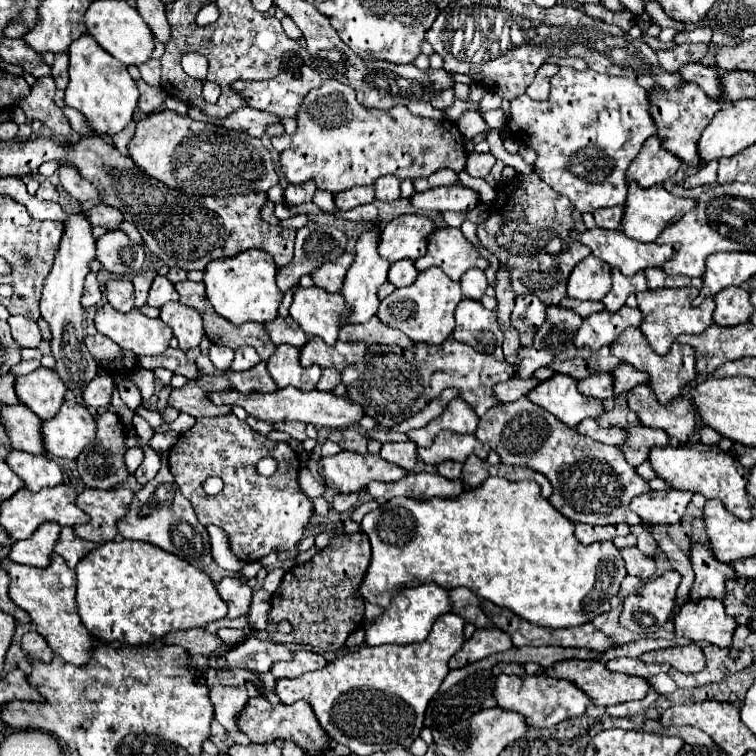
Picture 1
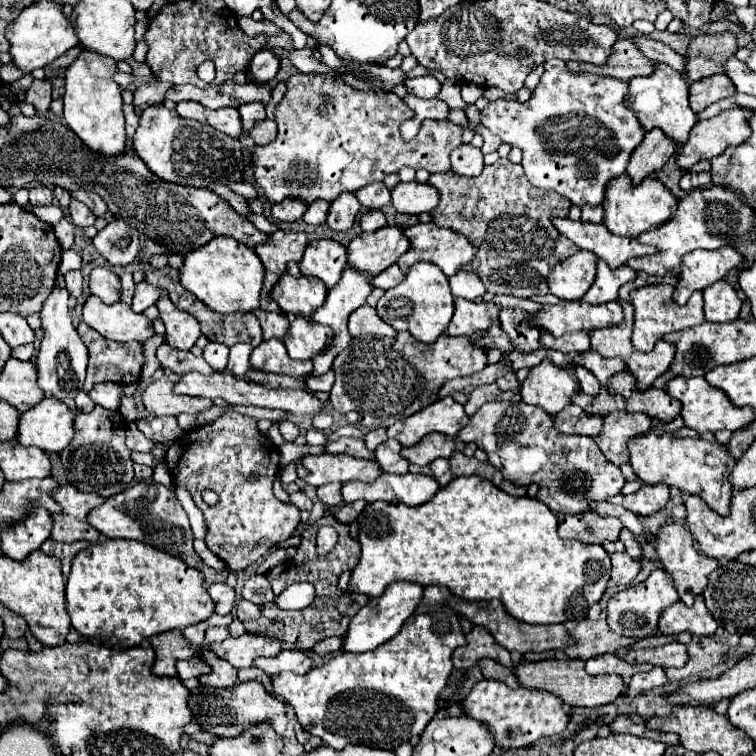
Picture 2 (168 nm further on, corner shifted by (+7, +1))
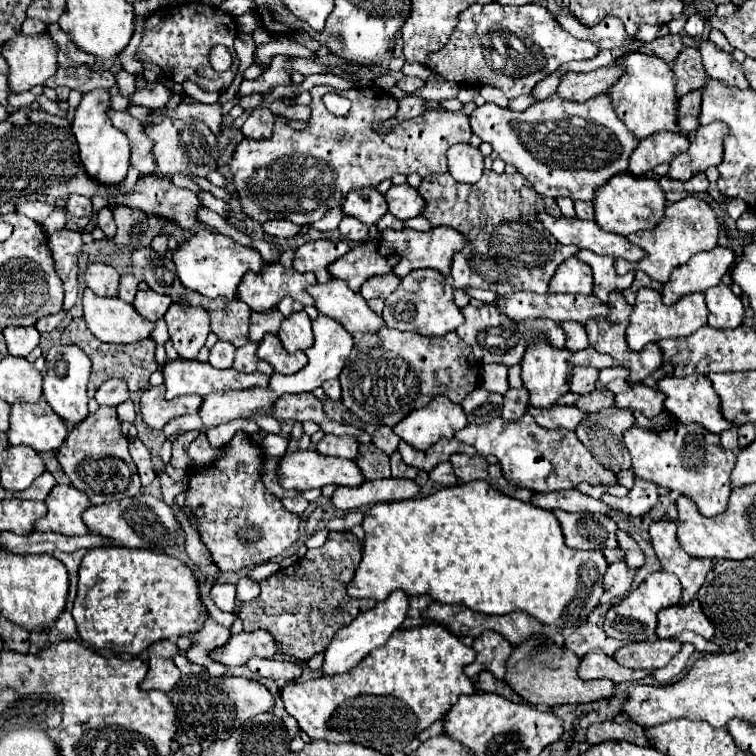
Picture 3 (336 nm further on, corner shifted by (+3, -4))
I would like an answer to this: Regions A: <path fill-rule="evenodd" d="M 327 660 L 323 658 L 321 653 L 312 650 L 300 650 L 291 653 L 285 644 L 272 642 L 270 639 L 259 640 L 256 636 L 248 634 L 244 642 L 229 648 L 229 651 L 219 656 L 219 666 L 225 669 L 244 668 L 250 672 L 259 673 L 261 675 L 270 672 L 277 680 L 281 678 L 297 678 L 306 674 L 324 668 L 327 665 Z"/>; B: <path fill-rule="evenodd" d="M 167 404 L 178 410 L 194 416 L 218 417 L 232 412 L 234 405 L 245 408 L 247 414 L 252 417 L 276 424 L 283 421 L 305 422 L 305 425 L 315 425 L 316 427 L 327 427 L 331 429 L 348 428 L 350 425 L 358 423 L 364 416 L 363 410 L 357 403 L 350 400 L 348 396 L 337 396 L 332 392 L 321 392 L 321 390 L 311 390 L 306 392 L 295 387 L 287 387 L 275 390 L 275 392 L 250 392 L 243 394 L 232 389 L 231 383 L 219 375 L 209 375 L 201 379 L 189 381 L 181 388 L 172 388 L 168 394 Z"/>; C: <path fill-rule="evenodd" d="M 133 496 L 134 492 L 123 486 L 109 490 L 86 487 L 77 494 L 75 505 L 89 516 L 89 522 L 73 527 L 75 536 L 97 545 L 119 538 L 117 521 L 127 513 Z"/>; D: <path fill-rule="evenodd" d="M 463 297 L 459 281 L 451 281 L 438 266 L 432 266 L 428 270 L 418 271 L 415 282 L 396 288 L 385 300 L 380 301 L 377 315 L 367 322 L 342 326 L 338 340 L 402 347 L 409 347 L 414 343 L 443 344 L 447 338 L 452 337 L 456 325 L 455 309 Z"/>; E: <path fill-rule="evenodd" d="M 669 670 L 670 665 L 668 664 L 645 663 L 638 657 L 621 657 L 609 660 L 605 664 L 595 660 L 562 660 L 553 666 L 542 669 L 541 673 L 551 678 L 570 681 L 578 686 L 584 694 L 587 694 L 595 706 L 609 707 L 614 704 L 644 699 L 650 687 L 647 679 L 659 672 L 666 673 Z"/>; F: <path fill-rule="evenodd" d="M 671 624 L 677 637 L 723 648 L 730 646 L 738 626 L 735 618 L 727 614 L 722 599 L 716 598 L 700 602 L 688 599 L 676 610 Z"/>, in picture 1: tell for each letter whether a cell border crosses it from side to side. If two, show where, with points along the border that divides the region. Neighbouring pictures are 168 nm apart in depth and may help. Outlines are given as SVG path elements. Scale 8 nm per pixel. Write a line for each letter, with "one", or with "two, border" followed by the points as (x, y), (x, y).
A: two, border (293, 653), (290, 659), (279, 660), (271, 670)
B: two, border (231, 389), (214, 390), (208, 395), (215, 404), (227, 404), (230, 407)
C: one
D: two, border (375, 315), (386, 325), (402, 331), (414, 342)
E: two, border (605, 664), (612, 671), (640, 676), (646, 680)
F: one

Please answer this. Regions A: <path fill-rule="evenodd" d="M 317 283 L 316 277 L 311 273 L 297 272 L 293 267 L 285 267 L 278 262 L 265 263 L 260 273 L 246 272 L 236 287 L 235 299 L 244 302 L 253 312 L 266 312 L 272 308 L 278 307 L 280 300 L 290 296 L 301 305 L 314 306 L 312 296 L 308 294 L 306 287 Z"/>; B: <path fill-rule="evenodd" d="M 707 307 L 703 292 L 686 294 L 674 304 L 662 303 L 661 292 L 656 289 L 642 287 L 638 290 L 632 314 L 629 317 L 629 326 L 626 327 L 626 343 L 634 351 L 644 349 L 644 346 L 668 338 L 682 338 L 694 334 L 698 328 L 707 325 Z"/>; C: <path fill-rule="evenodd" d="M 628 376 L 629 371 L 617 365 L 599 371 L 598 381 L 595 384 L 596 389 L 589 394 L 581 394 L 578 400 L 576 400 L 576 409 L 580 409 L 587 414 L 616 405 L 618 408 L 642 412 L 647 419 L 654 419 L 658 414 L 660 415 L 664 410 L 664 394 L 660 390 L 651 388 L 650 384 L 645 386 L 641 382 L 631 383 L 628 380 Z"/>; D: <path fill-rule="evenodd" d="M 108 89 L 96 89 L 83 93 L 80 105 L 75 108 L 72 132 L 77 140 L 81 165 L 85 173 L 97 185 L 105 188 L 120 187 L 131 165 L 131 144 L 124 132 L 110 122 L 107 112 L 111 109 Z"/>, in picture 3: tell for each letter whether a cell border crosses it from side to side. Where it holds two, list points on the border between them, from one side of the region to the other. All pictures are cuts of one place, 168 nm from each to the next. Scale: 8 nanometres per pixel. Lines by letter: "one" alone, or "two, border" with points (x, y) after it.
A: one
B: one
C: two, border (596, 389), (606, 388), (613, 395), (614, 404)
D: one

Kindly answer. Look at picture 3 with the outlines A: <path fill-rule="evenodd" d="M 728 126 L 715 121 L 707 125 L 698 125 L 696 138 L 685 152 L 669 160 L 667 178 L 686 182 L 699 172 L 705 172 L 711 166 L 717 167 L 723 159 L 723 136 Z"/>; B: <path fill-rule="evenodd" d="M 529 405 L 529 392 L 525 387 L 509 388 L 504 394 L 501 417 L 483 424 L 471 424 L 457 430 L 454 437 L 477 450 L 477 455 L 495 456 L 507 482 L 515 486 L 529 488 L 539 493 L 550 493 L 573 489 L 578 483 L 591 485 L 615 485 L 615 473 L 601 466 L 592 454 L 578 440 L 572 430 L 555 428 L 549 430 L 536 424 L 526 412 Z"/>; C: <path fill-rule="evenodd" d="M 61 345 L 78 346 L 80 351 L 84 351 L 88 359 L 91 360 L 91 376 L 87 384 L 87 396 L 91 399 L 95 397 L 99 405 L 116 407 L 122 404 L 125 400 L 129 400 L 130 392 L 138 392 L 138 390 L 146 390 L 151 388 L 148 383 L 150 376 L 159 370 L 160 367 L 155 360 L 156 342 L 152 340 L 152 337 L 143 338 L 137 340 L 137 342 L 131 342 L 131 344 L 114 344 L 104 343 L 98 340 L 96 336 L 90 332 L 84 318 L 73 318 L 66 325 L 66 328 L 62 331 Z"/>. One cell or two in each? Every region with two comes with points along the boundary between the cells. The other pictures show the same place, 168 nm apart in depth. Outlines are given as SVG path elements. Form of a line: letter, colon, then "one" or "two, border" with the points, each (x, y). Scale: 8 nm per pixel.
A: one
B: two, border (526, 412), (517, 420), (505, 420), (500, 417)
C: two, border (129, 392), (121, 378), (111, 377), (106, 379), (97, 388), (95, 396)

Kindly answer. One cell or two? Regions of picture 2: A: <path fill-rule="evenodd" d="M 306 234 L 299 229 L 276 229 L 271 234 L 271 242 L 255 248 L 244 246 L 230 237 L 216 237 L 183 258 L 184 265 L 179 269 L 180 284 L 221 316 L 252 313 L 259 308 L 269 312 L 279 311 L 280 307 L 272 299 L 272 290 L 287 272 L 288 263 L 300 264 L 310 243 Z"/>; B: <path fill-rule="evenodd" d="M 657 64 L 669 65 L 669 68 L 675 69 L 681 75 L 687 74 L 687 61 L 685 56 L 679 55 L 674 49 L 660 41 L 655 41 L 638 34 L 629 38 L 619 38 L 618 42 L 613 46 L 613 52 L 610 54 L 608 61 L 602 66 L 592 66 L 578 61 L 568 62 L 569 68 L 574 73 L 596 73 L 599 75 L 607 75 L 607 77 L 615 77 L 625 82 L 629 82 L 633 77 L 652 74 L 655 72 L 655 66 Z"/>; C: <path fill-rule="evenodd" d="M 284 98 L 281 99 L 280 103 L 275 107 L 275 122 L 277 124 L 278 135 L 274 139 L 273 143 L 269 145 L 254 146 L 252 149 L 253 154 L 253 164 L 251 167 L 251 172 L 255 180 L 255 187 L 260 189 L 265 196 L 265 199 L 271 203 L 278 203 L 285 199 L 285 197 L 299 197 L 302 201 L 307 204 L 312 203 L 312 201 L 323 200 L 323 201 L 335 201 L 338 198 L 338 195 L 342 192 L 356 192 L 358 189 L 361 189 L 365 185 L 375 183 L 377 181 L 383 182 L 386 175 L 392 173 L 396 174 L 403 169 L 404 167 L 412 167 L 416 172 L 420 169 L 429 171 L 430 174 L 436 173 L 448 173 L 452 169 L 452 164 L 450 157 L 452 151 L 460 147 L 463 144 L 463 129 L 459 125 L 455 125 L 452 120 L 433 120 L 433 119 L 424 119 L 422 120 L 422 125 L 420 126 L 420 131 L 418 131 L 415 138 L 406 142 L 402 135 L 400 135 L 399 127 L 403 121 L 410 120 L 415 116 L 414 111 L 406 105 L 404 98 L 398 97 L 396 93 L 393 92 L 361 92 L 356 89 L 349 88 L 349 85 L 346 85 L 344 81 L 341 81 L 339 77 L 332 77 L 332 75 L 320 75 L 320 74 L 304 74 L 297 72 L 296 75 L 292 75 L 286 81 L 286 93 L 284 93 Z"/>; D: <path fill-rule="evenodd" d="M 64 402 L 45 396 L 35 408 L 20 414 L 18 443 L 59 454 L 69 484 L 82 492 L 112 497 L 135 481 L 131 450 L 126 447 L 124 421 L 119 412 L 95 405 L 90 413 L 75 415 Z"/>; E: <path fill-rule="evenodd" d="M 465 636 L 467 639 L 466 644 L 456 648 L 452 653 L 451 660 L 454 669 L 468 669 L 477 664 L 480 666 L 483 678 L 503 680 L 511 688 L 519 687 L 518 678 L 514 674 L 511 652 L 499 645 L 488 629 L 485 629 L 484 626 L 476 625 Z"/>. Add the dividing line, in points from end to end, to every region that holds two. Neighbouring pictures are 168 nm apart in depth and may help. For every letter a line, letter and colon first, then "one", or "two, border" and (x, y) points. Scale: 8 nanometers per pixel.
A: two, border (254, 248), (253, 250), (260, 259), (264, 270), (263, 285), (259, 298), (260, 307)
B: two, border (630, 37), (642, 52), (657, 63)
C: one
D: two, border (76, 415), (73, 420), (73, 436), (59, 454)
E: two, border (477, 664), (484, 657), (488, 657), (506, 666), (512, 666)

